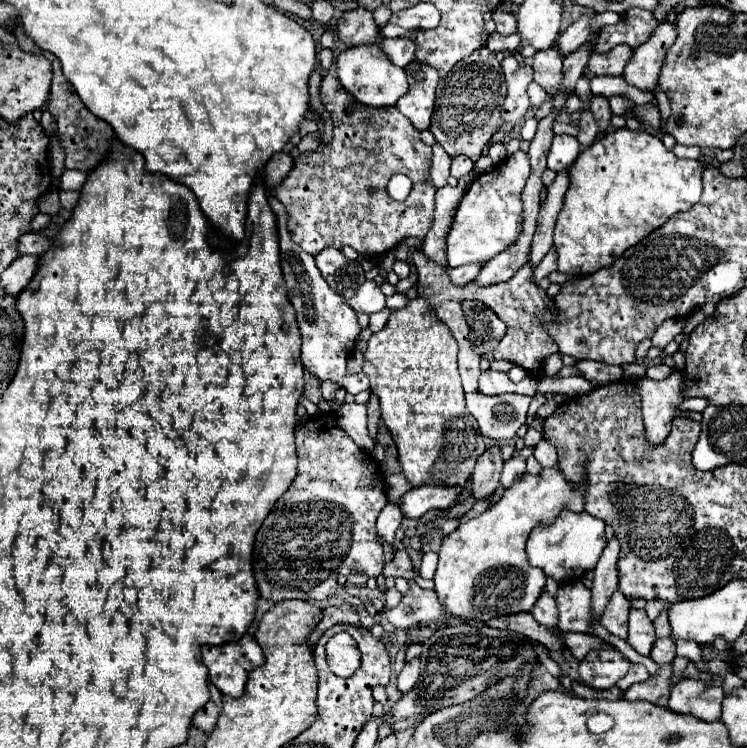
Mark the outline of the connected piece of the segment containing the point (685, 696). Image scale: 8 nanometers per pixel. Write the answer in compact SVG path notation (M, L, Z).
M712 676L710 682L680 680L672 686L668 708L678 714L690 714L706 722L720 720L720 708L724 700L722 676Z

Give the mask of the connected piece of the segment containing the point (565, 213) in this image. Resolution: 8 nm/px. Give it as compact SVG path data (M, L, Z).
M620 128L594 140L594 144L582 150L576 162L570 166L570 188L554 228L558 270L572 276L588 276L616 262L624 250L638 244L650 232L666 224L670 216L690 210L700 200L704 168L706 164L700 160L676 158L674 152L664 148L658 136L652 136L644 130L632 132L628 128Z

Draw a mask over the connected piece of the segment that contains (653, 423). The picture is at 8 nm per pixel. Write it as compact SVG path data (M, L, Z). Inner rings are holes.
M672 372L664 380L636 380L642 398L642 414L646 426L646 442L660 446L670 434L670 422L676 406L684 400L680 390L684 386L684 372Z

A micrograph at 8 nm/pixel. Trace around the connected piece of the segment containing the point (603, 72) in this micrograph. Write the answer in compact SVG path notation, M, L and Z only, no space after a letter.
M620 44L604 54L592 52L588 58L588 64L584 68L584 76L586 78L594 78L594 76L622 76L624 66L628 64L628 60L632 58L632 48L626 44Z

